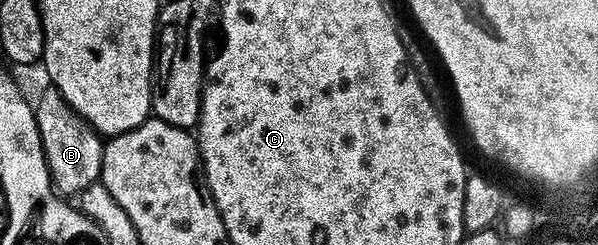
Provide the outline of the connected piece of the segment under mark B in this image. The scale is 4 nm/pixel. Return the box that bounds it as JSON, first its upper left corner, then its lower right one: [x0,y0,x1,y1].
[34,87,104,197]

